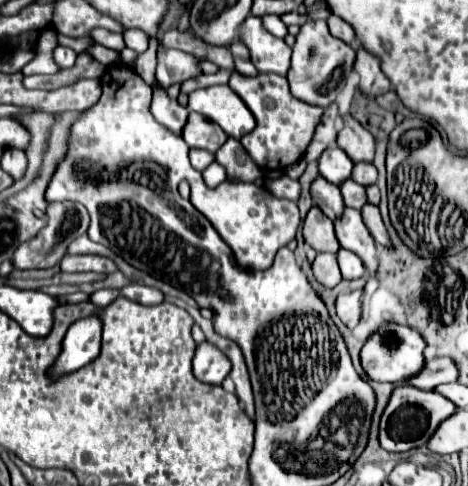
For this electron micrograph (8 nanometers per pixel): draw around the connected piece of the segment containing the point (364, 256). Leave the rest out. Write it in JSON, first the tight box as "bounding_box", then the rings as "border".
{"bounding_box":[333,208,377,294],"border":[[[347,208],[343,210],[343,214],[333,222],[335,224],[335,236],[341,244],[341,248],[351,250],[353,254],[357,254],[363,264],[369,270],[369,280],[365,286],[365,292],[371,294],[377,290],[377,280],[375,280],[375,240],[373,236],[367,232],[367,226],[363,224],[359,212],[355,208]]]}

